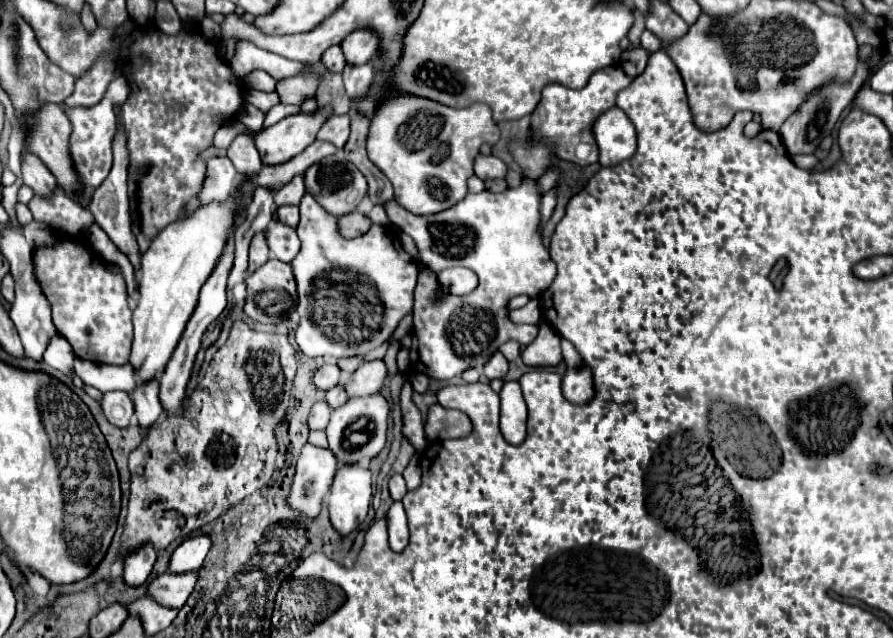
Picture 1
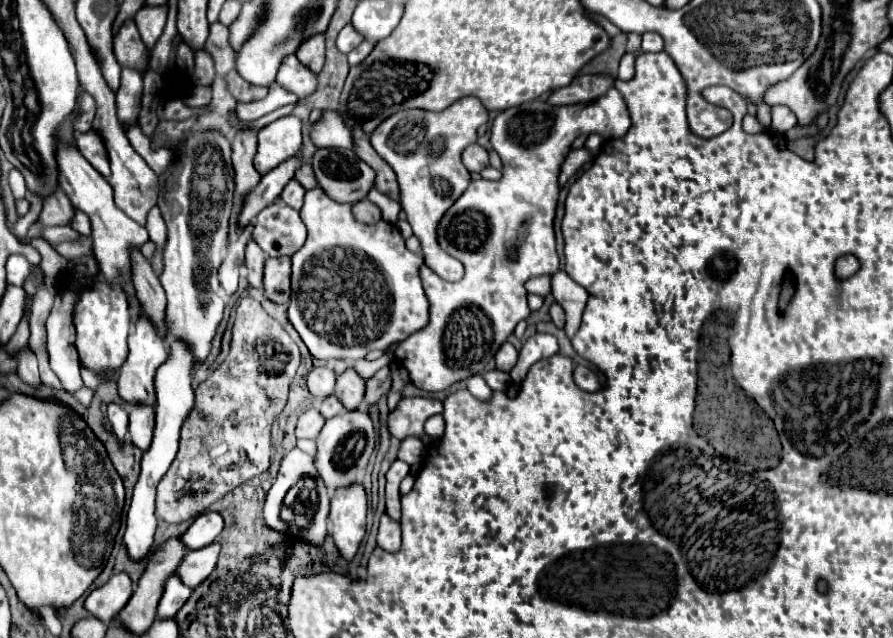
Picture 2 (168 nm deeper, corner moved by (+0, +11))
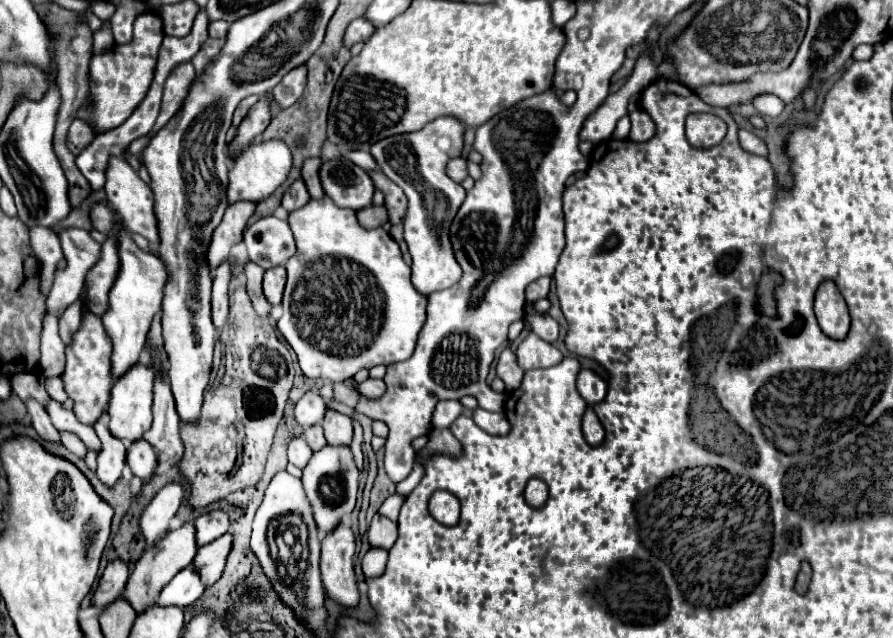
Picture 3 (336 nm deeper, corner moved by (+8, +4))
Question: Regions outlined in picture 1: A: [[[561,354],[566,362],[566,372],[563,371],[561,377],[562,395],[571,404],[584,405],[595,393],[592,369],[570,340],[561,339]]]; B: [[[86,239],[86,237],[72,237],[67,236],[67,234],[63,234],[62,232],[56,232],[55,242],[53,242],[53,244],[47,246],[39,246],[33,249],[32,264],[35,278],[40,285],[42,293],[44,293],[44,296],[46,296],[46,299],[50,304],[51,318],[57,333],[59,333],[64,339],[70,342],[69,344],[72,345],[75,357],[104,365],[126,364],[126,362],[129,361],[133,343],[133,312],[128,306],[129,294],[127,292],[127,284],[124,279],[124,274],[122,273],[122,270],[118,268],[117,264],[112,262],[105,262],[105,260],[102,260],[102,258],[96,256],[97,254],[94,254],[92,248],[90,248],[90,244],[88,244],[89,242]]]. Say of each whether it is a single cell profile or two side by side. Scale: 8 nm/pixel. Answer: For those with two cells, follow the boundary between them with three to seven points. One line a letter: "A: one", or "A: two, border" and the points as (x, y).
A: one
B: one

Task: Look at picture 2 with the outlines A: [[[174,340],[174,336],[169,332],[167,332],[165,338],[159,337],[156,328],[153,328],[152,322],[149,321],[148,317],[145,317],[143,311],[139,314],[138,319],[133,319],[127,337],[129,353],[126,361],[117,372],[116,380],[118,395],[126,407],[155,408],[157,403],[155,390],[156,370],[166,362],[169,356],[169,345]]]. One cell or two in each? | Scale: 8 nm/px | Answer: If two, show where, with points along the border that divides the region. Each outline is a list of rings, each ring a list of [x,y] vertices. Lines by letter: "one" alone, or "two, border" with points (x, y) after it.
A: one

